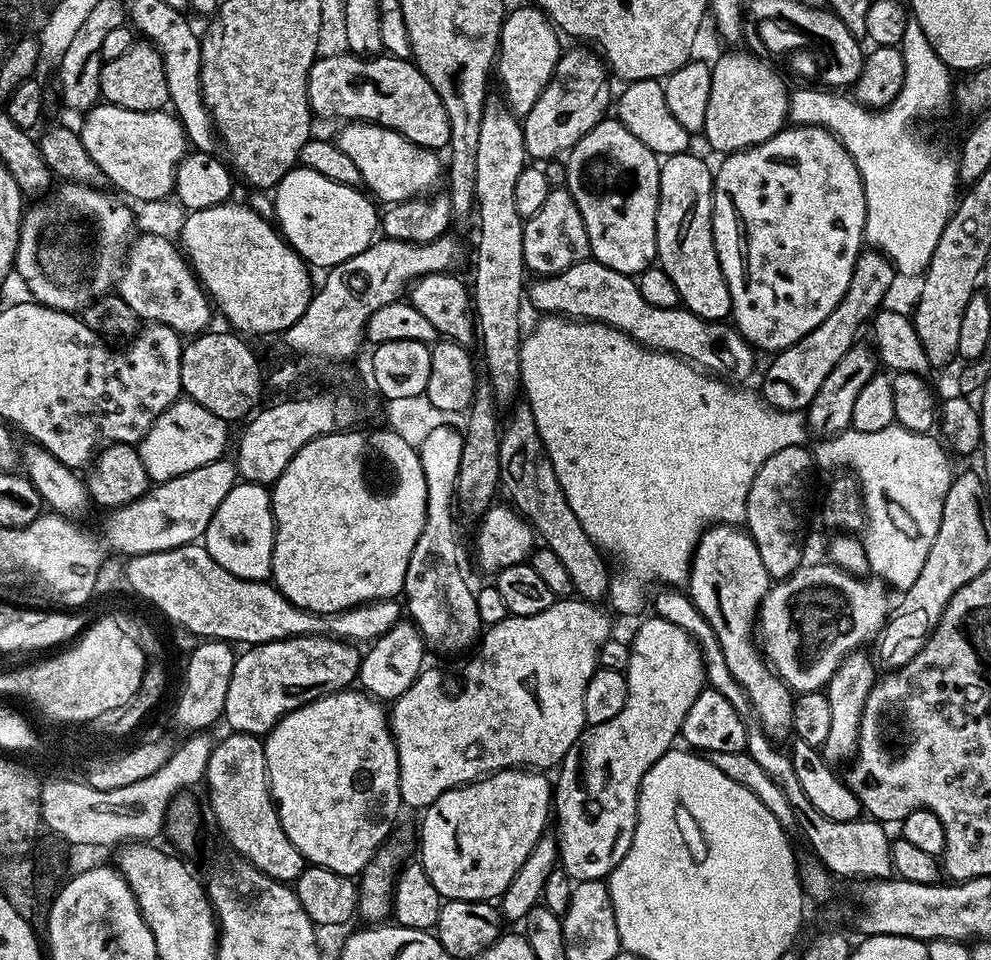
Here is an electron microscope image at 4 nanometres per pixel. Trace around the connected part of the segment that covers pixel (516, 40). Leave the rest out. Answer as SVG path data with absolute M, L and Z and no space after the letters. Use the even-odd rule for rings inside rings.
M528 2L513 12L511 9L505 15L504 24L501 26L499 51L495 56L494 76L495 79L500 79L499 91L504 103L517 118L522 118L527 112L534 110L534 102L542 98L542 90L546 90L562 55L560 40L562 41L562 36L556 25L535 3Z

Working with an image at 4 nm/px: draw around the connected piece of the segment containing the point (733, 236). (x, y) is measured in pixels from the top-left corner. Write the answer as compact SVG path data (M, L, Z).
M809 124L799 126L785 126L781 132L774 134L774 138L766 138L758 146L750 146L741 152L730 152L723 157L720 169L715 169L712 177L712 193L714 206L712 207L712 233L714 246L718 254L718 262L722 266L722 274L726 278L726 286L730 290L732 299L731 323L741 338L752 345L753 349L760 348L767 354L781 352L784 348L794 346L806 334L810 334L822 322L826 322L828 315L836 309L838 302L846 294L852 281L856 259L860 257L862 245L865 243L864 224L866 223L866 198L864 197L864 183L858 174L858 166L854 158L842 146L842 142L833 132L824 128L815 128Z

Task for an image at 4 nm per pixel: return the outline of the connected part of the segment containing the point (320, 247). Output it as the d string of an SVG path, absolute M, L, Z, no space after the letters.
M303 166L288 171L274 189L274 220L278 231L313 269L338 266L346 262L346 258L362 254L362 250L374 243L378 236L378 208L376 212L375 206L359 187L334 182L334 178Z

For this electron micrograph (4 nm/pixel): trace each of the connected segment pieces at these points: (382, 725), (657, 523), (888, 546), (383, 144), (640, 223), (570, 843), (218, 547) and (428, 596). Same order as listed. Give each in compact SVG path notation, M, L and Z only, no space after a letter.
M341 690L331 692L329 696L319 696L298 710L286 714L263 737L266 754L266 770L268 771L268 789L272 792L272 800L276 804L276 813L282 822L282 830L286 830L286 838L298 846L309 865L334 870L334 874L342 874L353 878L359 877L364 867L372 861L382 845L393 835L392 823L396 815L402 812L400 803L400 775L398 774L398 750L392 737L392 729L388 726L389 713L381 701L371 697L363 690Z
M548 314L540 318L533 326L532 333L529 336L527 333L520 341L520 387L523 399L534 414L538 434L542 434L542 442L554 466L554 474L558 474L558 486L562 486L562 494L566 494L566 502L570 502L574 518L582 522L582 530L586 530L601 553L609 557L617 556L621 560L621 572L617 576L615 573L610 584L610 601L624 616L632 616L643 610L644 587L651 580L661 580L659 583L664 586L683 585L688 579L688 571L692 569L696 545L705 531L718 524L740 526L745 523L747 495L750 494L751 483L761 469L762 462L786 446L803 445L806 441L804 439L810 436L804 412L783 412L767 404L759 391L747 392L744 388L731 388L727 382L727 379L717 378L681 357L673 356L670 352L657 352L637 340L631 340L617 328L611 328L609 324L597 324L595 320Z
M898 423L886 426L886 430L874 430L873 432L858 432L855 430L845 430L836 436L829 436L819 441L820 445L814 448L815 463L822 466L825 464L828 468L836 468L832 470L840 470L843 464L849 464L851 475L855 476L856 483L860 486L860 494L864 498L864 519L866 527L862 532L864 549L866 550L866 558L868 559L868 572L875 579L883 580L889 589L903 590L914 586L914 582L918 578L918 574L922 574L922 565L926 562L926 554L930 554L930 546L934 546L934 534L938 534L938 522L942 522L942 506L946 502L946 494L952 485L952 477L954 475L953 461L950 459L950 453L943 443L935 435L926 432L915 432L914 430L906 430Z
M348 122L343 125L340 137L334 142L358 170L363 187L377 201L384 200L385 205L397 204L403 200L414 200L417 196L431 193L436 183L442 180L442 160L430 148L423 148L410 142L392 128L367 122Z
M605 118L598 122L598 126L594 126L594 130L590 130L590 134L586 134L575 144L571 152L566 156L567 167L567 190L574 198L574 202L578 206L578 210L582 214L582 222L586 226L586 238L588 239L588 251L591 259L602 262L602 266L610 266L610 270L618 270L618 274L626 274L633 278L639 277L641 272L653 267L656 260L656 237L654 235L654 218L658 214L658 198L660 197L660 165L656 153L650 150L650 146L638 142L638 138L634 138L634 134L630 134L630 130L626 130L626 126L622 126L622 122L615 118Z
M655 614L649 616L649 620L642 621L637 626L636 633L630 636L630 662L626 673L628 678L626 706L622 706L622 710L618 710L618 714L614 714L614 718L610 718L610 722L585 727L584 733L580 735L578 746L571 748L559 765L558 773L560 772L560 777L554 780L554 828L556 824L554 835L558 849L558 864L574 882L604 880L616 869L618 862L622 862L622 858L626 858L626 850L630 850L630 842L634 842L636 811L638 810L642 778L646 774L646 770L650 770L650 766L654 766L654 762L658 762L658 758L662 758L662 754L666 754L677 743L680 727L686 718L686 710L690 710L690 702L694 702L694 698L698 698L698 694L706 687L704 656L700 653L700 647L696 645L696 641L693 640L692 636L686 634L686 630L682 630L682 626L678 626L674 622L666 622L661 616Z
M237 482L230 494L222 498L222 506L214 510L210 526L206 526L202 543L218 566L230 570L238 578L267 581L272 575L276 523L272 513L272 494L265 485Z
M450 425L435 427L418 447L422 474L426 478L426 514L422 534L418 534L418 542L414 542L414 554L410 554L410 562L406 566L403 599L408 599L406 612L413 624L420 629L424 643L429 653L437 652L440 656L452 656L463 648L471 649L477 643L482 632L478 618L478 602L473 585L468 585L464 572L460 569L460 540L456 537L456 520L454 514L454 499L456 498L456 479L459 463L462 457L463 431Z

